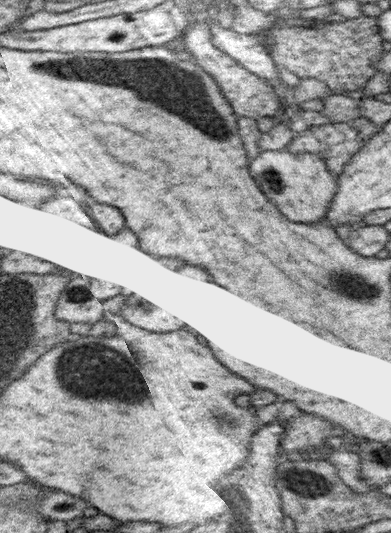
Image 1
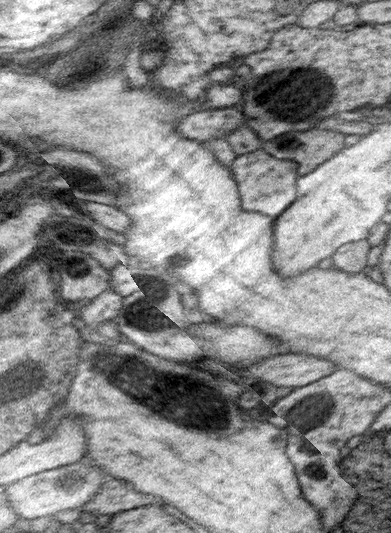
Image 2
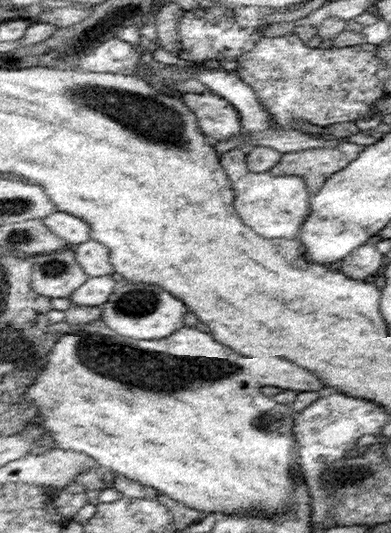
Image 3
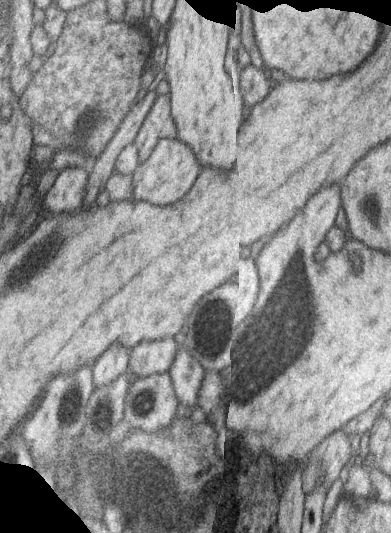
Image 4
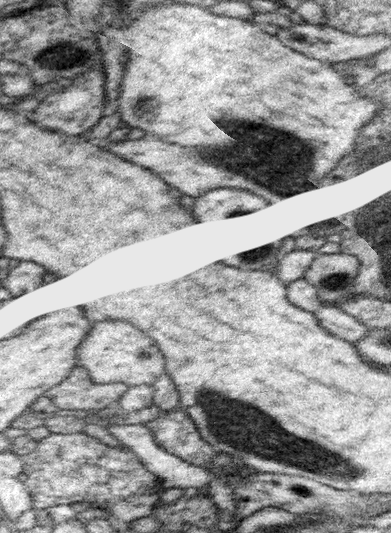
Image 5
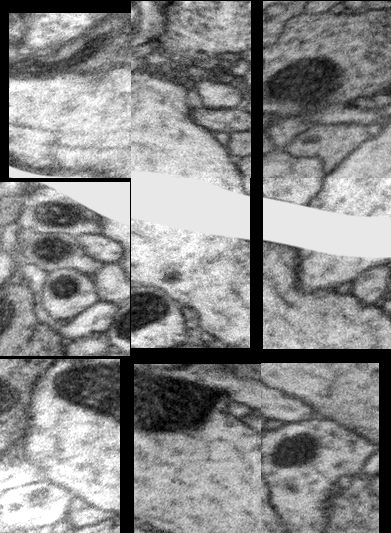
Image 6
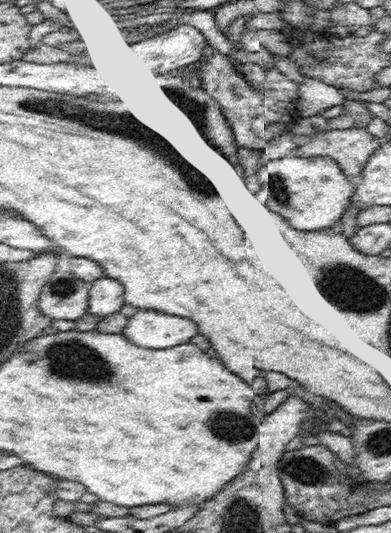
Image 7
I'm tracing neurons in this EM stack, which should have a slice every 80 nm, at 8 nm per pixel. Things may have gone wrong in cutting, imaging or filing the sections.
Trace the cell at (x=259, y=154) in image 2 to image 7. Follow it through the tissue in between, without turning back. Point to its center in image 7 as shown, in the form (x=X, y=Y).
(x=312, y=194)

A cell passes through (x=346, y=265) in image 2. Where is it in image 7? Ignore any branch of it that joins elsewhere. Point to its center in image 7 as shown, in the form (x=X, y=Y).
(x=372, y=240)

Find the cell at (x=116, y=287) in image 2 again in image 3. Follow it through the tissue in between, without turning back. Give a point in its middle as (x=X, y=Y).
(x=94, y=258)

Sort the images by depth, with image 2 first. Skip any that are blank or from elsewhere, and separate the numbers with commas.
2, 6, 4, 3, 5, 1, 7

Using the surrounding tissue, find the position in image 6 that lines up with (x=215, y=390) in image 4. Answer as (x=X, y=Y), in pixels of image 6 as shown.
(x=93, y=344)

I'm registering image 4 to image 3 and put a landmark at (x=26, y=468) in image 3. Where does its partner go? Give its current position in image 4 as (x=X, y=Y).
(x=312, y=504)

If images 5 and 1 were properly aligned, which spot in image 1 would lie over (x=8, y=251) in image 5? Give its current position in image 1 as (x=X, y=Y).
(x=388, y=266)

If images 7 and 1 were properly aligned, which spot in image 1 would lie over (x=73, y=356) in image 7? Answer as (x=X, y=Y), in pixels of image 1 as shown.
(x=91, y=360)

